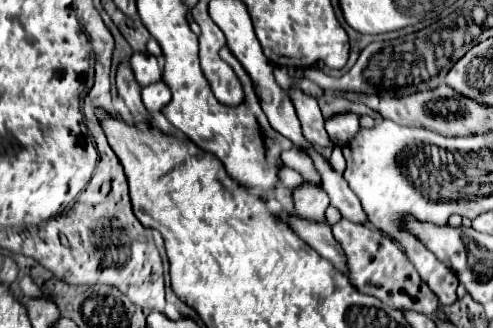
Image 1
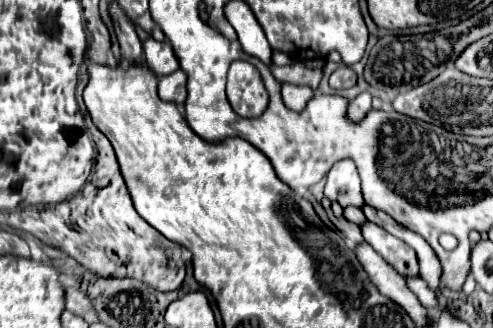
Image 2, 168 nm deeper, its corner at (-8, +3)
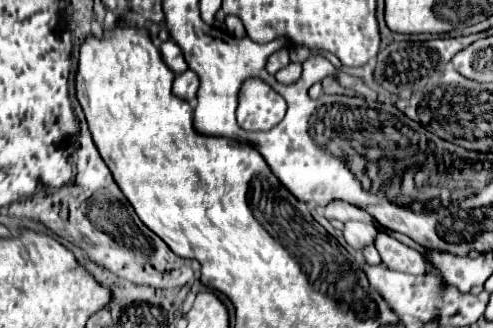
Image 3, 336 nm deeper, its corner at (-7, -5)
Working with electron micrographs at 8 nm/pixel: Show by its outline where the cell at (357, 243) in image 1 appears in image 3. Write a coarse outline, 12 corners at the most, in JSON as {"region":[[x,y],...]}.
{"region":[[379,232],[375,246],[383,264],[405,274],[423,274],[427,264],[411,248]]}

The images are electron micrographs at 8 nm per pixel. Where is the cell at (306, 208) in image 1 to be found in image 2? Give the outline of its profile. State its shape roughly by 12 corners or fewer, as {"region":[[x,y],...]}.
{"region":[[328,212],[330,222],[344,236],[346,244],[362,242],[360,226],[344,216]]}

